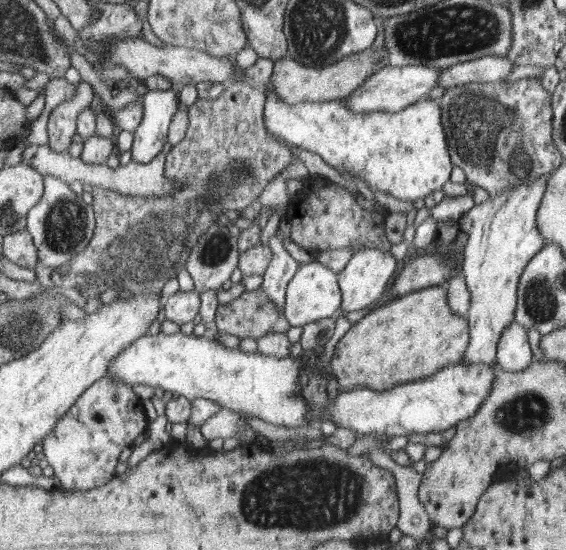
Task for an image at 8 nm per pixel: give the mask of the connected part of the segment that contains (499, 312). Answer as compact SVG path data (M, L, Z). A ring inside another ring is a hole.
M541 175L537 179L525 185L509 187L503 193L489 195L489 199L474 204L457 222L459 230L467 232L467 244L465 244L463 265L459 274L467 283L469 294L471 294L470 308L466 317L469 321L469 346L463 359L467 363L485 365L497 365L497 343L501 338L503 329L515 320L515 309L517 309L517 285L519 277L527 263L545 245L539 229L537 229L537 210L541 204L544 192L547 188L548 175Z

